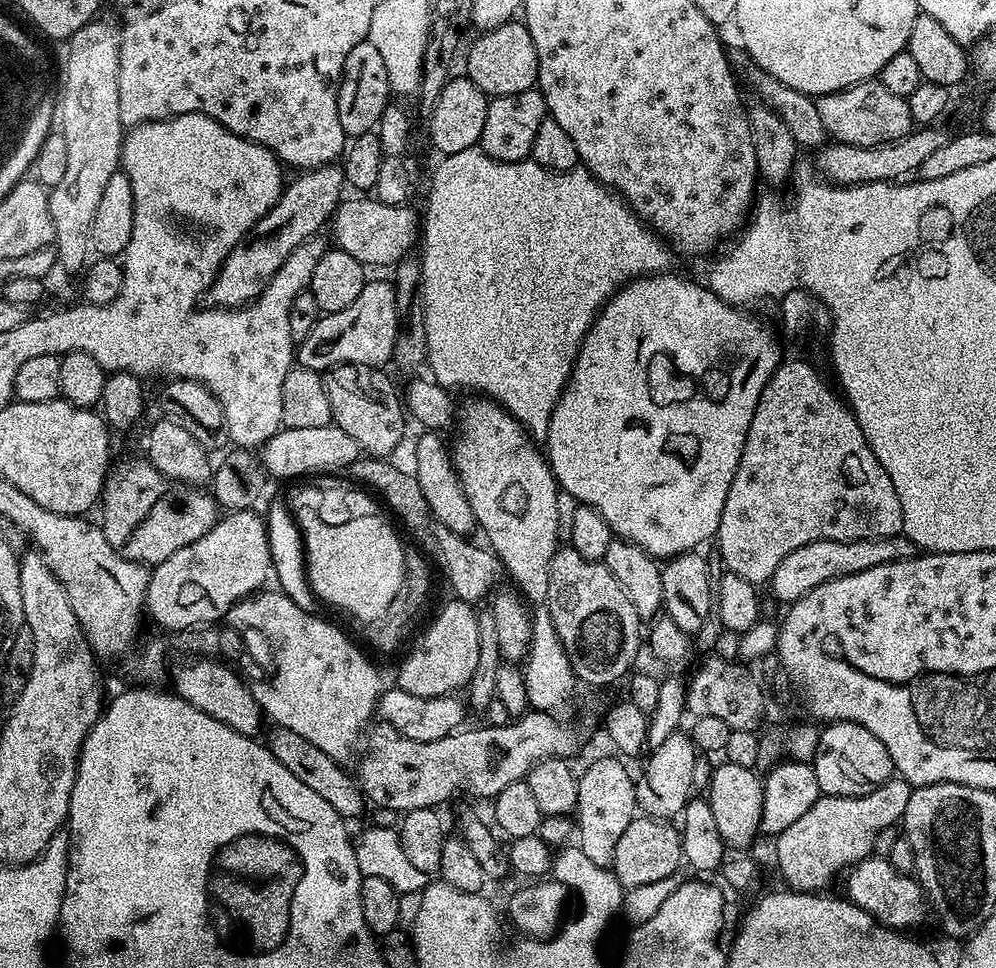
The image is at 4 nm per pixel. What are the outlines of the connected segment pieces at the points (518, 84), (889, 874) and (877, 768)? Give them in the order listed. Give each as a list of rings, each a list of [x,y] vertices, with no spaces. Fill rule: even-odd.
[[[509,22],[496,29],[481,31],[476,37],[468,48],[466,75],[485,96],[522,94],[522,90],[537,87],[538,50],[534,50],[534,38],[530,38],[530,30],[523,22]]]
[[[873,854],[866,860],[860,860],[847,869],[847,876],[847,899],[854,906],[866,910],[879,924],[897,930],[912,930],[908,928],[916,928],[924,919],[929,919],[928,902],[915,875],[894,870],[892,863],[885,857]]]
[[[838,720],[825,728],[819,733],[816,755],[810,761],[823,795],[865,796],[893,779],[890,753],[886,746],[882,746],[882,742],[878,742],[878,738],[874,738],[874,734],[870,734],[870,730],[866,730],[866,726]]]

